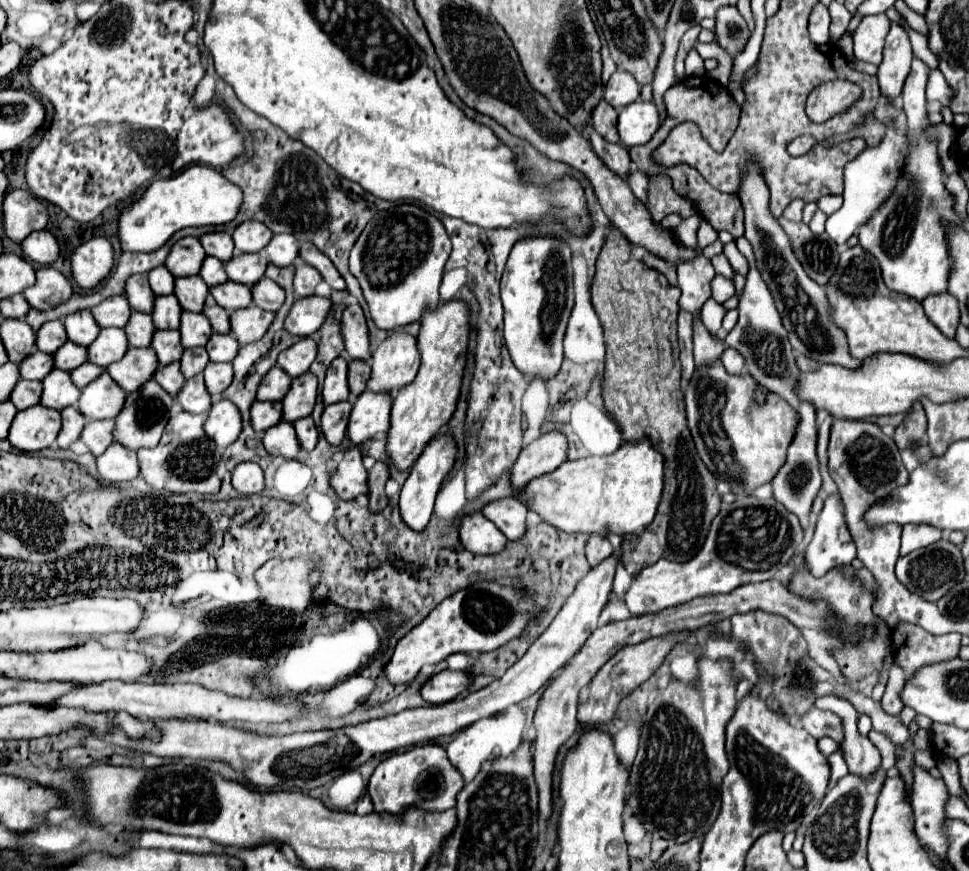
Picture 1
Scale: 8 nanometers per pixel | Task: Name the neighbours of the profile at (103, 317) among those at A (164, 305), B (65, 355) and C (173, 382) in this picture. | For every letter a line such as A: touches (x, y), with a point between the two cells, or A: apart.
A: apart
B: apart
C: apart

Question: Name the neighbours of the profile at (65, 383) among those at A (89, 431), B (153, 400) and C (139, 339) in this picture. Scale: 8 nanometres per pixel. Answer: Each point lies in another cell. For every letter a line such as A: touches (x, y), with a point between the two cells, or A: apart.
A: apart
B: apart
C: apart

